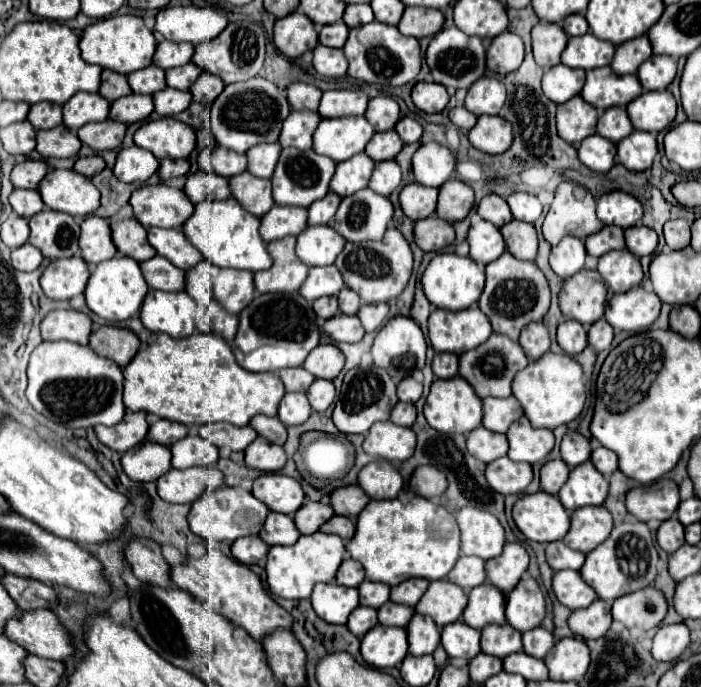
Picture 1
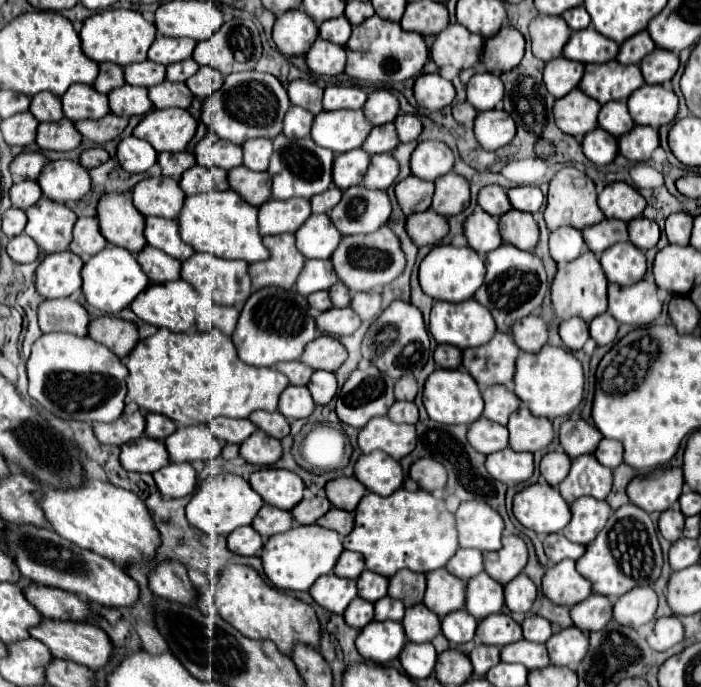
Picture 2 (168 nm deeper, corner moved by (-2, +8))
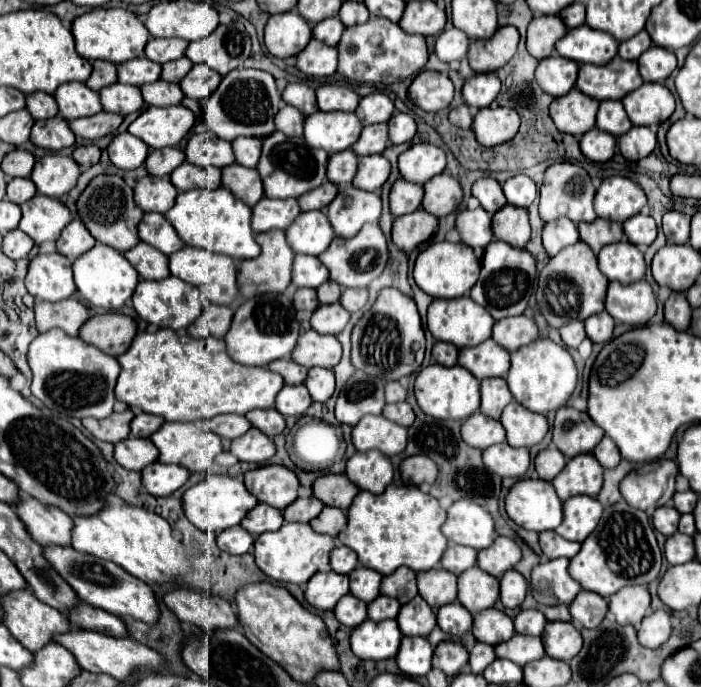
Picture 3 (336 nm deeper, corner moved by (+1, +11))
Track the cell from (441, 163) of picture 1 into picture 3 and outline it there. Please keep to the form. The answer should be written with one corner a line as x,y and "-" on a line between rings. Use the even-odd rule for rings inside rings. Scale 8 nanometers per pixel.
431,143
411,145
399,155
399,171
405,179
423,185
445,169
445,151

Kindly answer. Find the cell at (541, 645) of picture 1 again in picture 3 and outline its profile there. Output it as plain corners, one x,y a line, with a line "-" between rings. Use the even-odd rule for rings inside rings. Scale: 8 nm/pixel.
529,609
529,611
521,611
517,617
515,617
515,631
521,633
521,635
535,635
539,637
543,633
547,625
547,619
541,611
537,609

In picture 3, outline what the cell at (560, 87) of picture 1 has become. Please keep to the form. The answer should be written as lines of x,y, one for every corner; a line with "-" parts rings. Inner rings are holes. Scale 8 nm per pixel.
553,53
547,59
539,61
539,67
535,71
535,79
539,81
539,87
553,95
553,97
561,97
565,93
569,93
569,89
575,85
577,81
577,73
579,73
579,63
565,59
557,53

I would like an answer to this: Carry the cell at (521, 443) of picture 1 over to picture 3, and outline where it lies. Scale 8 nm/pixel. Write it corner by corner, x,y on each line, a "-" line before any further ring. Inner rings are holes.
517,401
507,405
501,415
501,423
507,431
507,443
513,447
531,447
543,441
545,433
549,431
545,415
531,413

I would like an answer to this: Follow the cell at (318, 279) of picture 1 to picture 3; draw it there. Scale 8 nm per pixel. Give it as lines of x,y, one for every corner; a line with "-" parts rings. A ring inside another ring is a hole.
297,255
293,261
293,283
317,289
329,279
329,269
313,255

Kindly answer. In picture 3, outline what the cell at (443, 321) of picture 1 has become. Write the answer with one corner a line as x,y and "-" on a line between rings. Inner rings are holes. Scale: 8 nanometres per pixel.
469,297
433,299
429,305
429,313
427,313
427,329
431,331
435,341
453,343
459,349
461,347
475,347
475,345
487,341
491,337
493,325
495,325
493,317
481,305
475,305
475,301
471,301

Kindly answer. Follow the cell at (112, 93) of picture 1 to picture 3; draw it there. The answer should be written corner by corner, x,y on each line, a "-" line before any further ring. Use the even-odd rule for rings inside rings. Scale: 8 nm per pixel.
95,61
93,63
93,73
87,79
89,89
99,91
99,89
103,89
103,87
107,87
111,83
117,83
117,67
115,67
115,63
111,63
111,61

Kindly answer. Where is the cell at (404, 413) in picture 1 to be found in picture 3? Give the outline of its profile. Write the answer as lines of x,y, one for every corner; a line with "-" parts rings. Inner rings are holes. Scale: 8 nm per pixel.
405,401
405,403
385,405
383,415
385,415
389,421
393,421
393,423
397,423
397,425
403,425
403,427
413,425
413,421
415,421
415,413
413,413
413,409
411,409
411,405
409,405
407,401

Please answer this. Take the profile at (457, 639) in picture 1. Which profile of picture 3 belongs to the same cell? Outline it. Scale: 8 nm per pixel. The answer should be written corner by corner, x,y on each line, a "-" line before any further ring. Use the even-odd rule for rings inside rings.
459,601
443,605
437,611
437,625
449,637
461,637
463,633
467,633
471,629
471,623
473,623
471,613
467,609
463,609
463,605
459,605

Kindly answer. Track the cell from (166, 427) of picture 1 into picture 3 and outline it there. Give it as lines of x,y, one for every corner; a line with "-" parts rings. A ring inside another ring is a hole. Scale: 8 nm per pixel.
139,413
131,421
131,435
133,437
151,437
151,433
155,433
163,423
165,423
163,417
155,417
151,413

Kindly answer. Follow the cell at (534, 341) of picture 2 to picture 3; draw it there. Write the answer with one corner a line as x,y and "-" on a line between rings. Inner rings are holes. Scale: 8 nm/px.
527,315
507,317
503,321
497,321
493,327
493,339
499,341
499,345
503,345
509,351
517,351
533,343
537,337
539,337
537,323

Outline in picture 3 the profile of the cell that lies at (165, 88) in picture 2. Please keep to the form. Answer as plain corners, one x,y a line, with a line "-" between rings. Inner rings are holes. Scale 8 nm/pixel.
163,79
149,83
149,85
141,85
141,93
143,93
143,99
147,105
157,105
157,107
179,105
181,99
185,97
177,83
169,83

